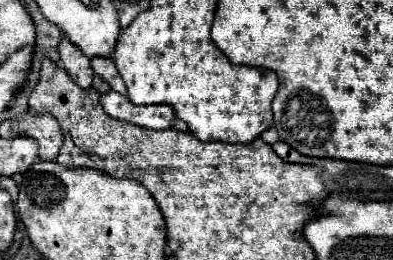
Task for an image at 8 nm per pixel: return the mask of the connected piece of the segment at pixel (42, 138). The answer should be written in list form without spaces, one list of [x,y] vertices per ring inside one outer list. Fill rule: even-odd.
[[[51,114],[43,116],[23,116],[23,136],[35,138],[39,144],[39,158],[53,162],[63,144],[63,134],[59,122]]]

